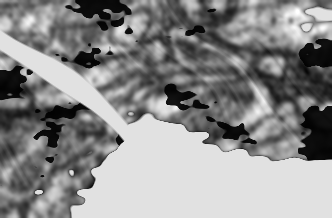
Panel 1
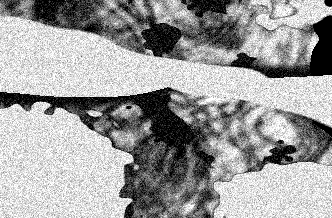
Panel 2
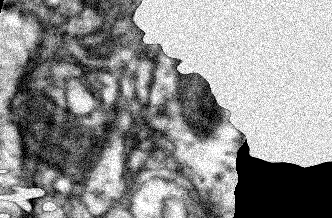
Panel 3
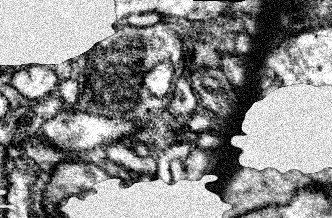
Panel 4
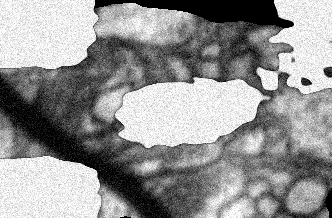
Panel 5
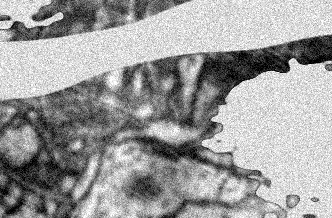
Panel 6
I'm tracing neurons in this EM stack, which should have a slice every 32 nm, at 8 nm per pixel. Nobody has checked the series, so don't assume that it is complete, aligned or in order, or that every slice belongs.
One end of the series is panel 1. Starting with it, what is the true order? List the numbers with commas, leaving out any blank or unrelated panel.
1, 5, 3, 4, 2, 6

